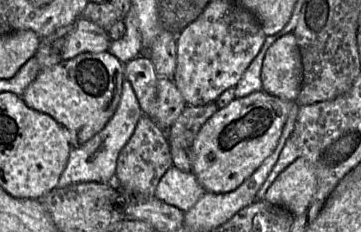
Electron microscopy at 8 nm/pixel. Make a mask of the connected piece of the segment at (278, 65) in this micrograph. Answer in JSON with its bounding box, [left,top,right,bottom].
[262,34,303,102]

